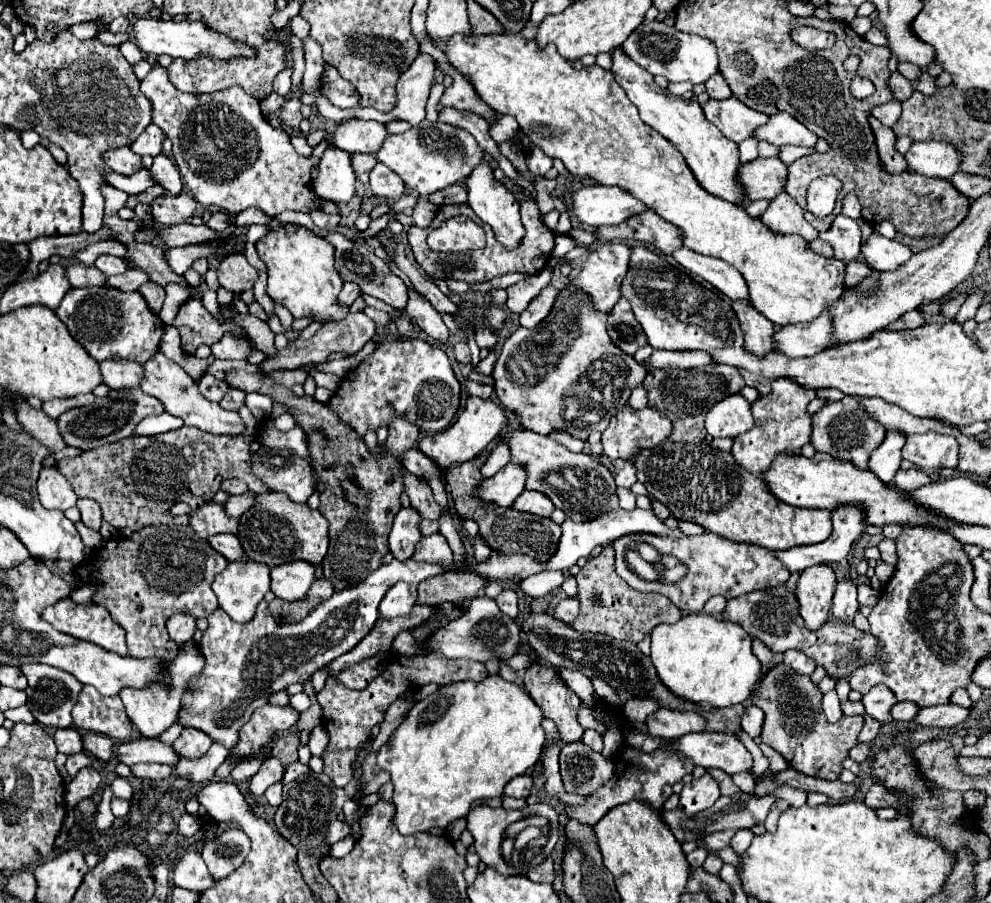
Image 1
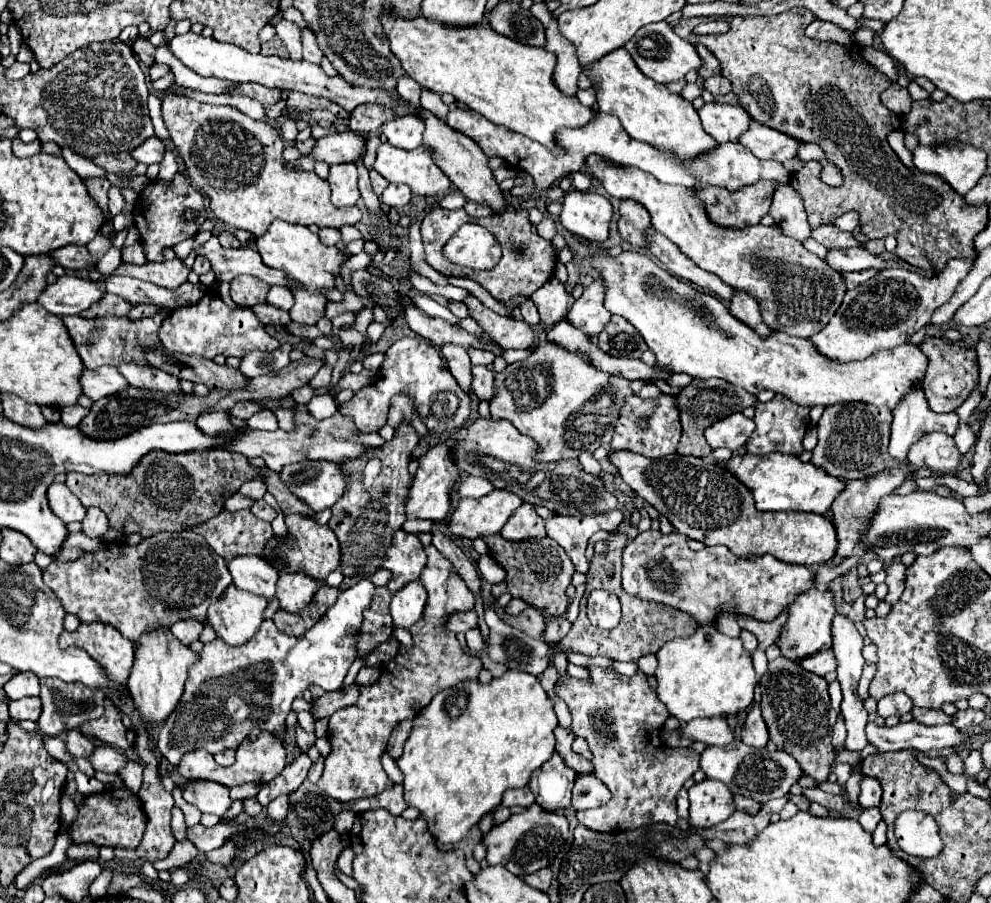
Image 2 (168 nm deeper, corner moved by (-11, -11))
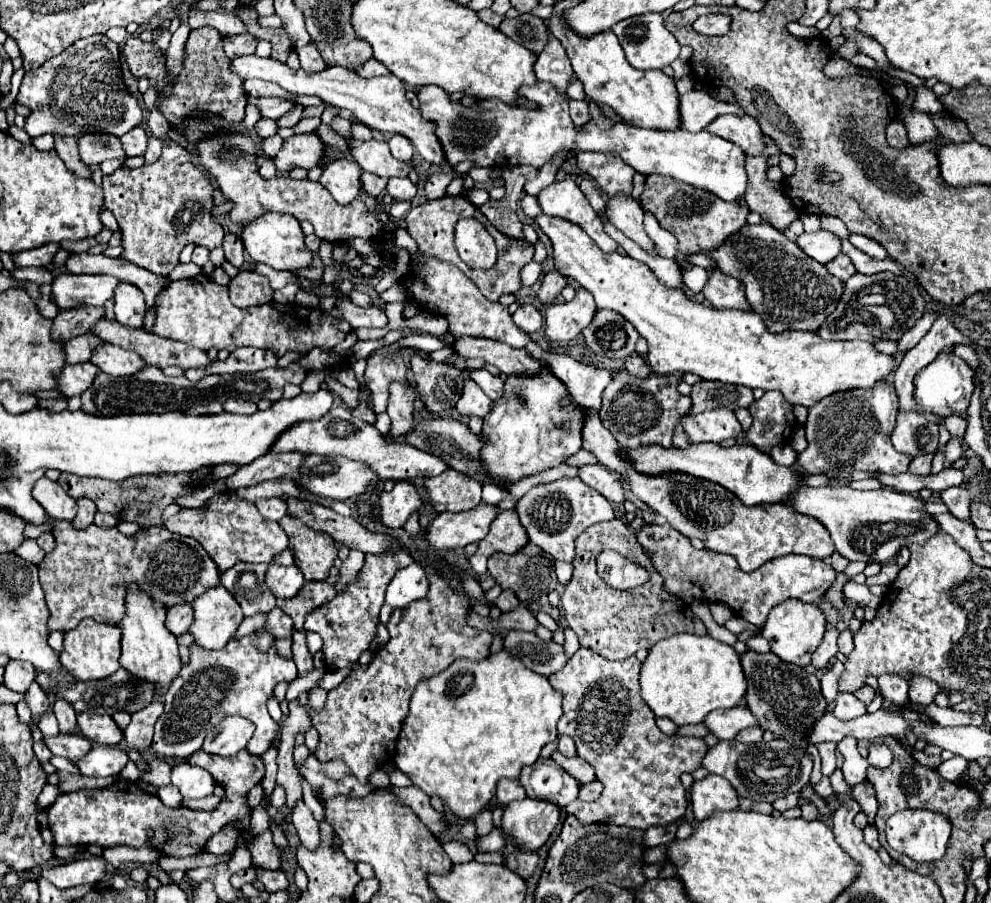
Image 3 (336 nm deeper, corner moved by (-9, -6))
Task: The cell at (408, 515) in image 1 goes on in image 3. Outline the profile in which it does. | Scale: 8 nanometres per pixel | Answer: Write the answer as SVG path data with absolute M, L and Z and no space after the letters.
M405 550L401 554L385 554L385 558L365 556L365 564L359 570L357 578L349 582L349 586L333 598L333 602L319 606L307 618L303 628L317 632L323 638L323 654L325 654L325 670L335 672L339 668L347 668L359 660L361 652L365 652L375 638L375 628L379 624L379 610L385 602L385 590L391 578L399 568L405 568L413 562Z

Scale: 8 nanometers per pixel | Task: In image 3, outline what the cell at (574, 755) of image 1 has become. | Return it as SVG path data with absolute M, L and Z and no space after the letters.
M597 780L595 782L589 782L589 784L581 786L579 800L583 800L583 802L595 802L601 796L601 790L603 790L601 782L597 782Z

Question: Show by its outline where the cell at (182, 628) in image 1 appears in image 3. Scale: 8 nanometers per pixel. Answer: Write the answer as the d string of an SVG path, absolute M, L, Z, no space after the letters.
M175 604L175 606L167 608L165 626L169 628L171 634L175 634L175 636L185 634L189 630L191 622L193 622L193 608L191 608L191 604Z

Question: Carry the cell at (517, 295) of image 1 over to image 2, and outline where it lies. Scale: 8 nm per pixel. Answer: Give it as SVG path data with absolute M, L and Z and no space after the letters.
M525 299L519 309L521 309L521 315L523 315L525 323L529 323L529 325L539 323L539 313L537 313L537 307L535 307L535 303L531 299Z

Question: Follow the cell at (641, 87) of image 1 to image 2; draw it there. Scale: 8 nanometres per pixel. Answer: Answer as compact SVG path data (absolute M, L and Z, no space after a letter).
M625 49L611 51L603 61L587 67L593 85L597 85L597 107L607 115L615 115L623 129L641 143L649 143L659 151L675 155L679 161L687 161L709 153L719 143L703 129L701 119L693 103L685 101L681 95L673 95L665 85L647 79L635 67L631 55Z

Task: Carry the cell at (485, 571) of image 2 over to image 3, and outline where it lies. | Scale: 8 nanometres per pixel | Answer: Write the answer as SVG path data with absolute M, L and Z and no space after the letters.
M513 510L497 514L497 518L491 522L489 534L479 542L479 548L475 556L469 558L471 566L475 566L477 574L487 572L487 560L489 556L503 552L503 554L515 554L527 544L525 528L521 522L517 522L517 514Z

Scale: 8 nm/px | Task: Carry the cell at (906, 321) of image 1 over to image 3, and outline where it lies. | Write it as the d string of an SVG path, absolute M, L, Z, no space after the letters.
M941 352L937 354L937 358L925 366L913 380L915 384L915 400L917 400L917 410L919 412L927 412L927 414L935 414L935 416L951 416L951 414L959 414L963 418L967 418L967 408L969 408L969 400L971 394L975 390L973 386L973 370L957 356Z

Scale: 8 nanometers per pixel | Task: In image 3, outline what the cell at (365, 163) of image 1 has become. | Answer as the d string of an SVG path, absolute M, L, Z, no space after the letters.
M363 174L361 176L361 184L363 184L363 192L367 192L373 198L383 194L385 188L387 188L387 180L385 178L377 178L373 174Z

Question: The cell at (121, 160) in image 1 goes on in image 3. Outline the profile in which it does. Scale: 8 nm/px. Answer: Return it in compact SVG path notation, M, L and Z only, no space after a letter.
M83 134L79 140L79 156L87 166L101 164L109 158L127 158L121 142L113 134Z

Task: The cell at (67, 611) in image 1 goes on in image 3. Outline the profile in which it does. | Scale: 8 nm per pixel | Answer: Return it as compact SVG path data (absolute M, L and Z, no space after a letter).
M85 618L79 622L77 628L65 632L63 638L63 654L61 654L61 664L63 668L79 682L89 682L89 680L101 680L121 668L119 656L121 656L121 630L111 624L97 624L91 618Z

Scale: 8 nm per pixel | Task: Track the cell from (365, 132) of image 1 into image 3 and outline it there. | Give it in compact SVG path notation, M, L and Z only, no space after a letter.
M297 134L283 142L279 154L273 158L277 172L285 174L293 168L311 170L321 164L321 138L317 134Z

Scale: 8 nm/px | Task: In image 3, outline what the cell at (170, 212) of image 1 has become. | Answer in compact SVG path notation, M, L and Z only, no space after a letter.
M165 138L163 154L155 164L145 164L137 170L119 168L103 176L105 208L113 212L121 230L121 260L157 276L167 276L179 264L179 254L187 244L207 246L209 250L221 246L225 230L211 216L213 186L193 160L185 148Z

